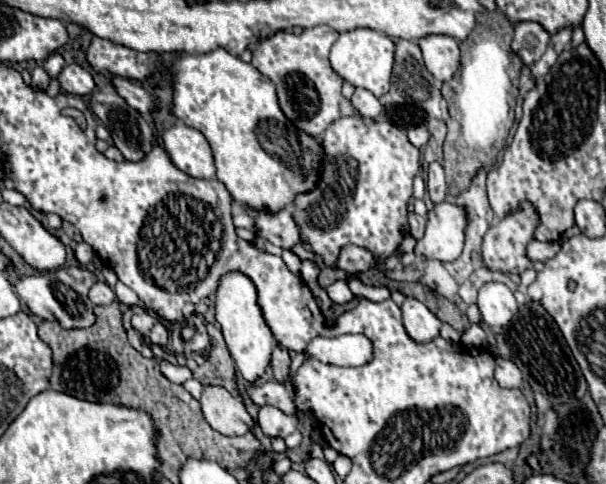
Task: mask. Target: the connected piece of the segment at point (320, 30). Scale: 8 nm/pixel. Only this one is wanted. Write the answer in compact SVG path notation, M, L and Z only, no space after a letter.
M314 26L306 28L300 34L292 32L276 32L274 36L262 40L252 56L252 66L266 74L278 92L278 102L282 112L290 118L294 126L308 132L314 138L338 118L356 116L358 112L350 106L350 102L342 96L342 78L332 70L328 62L330 46L336 42L338 32L330 26Z

